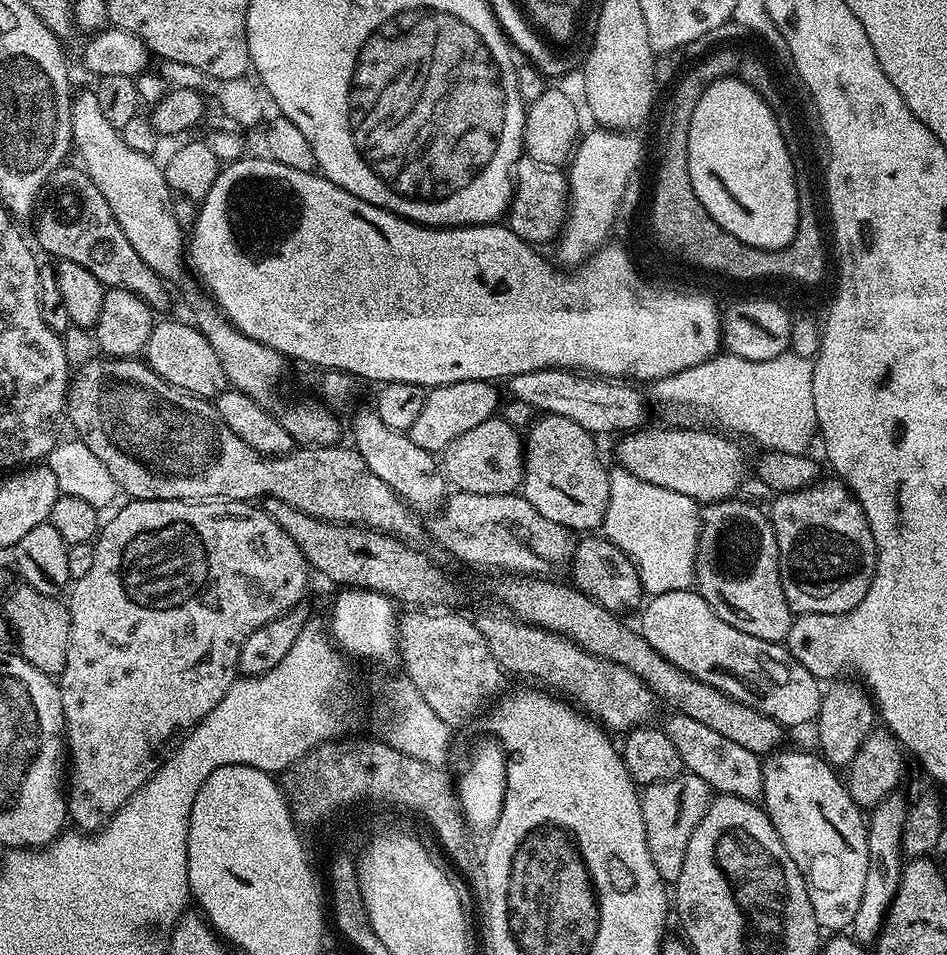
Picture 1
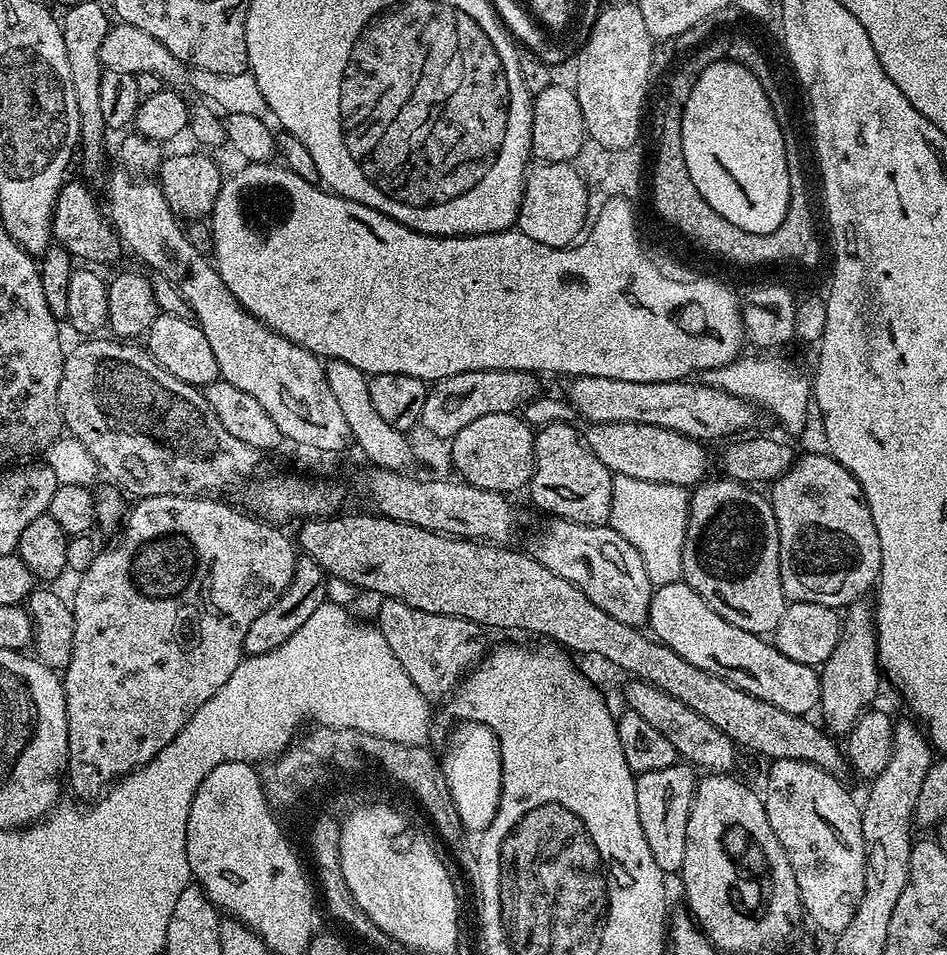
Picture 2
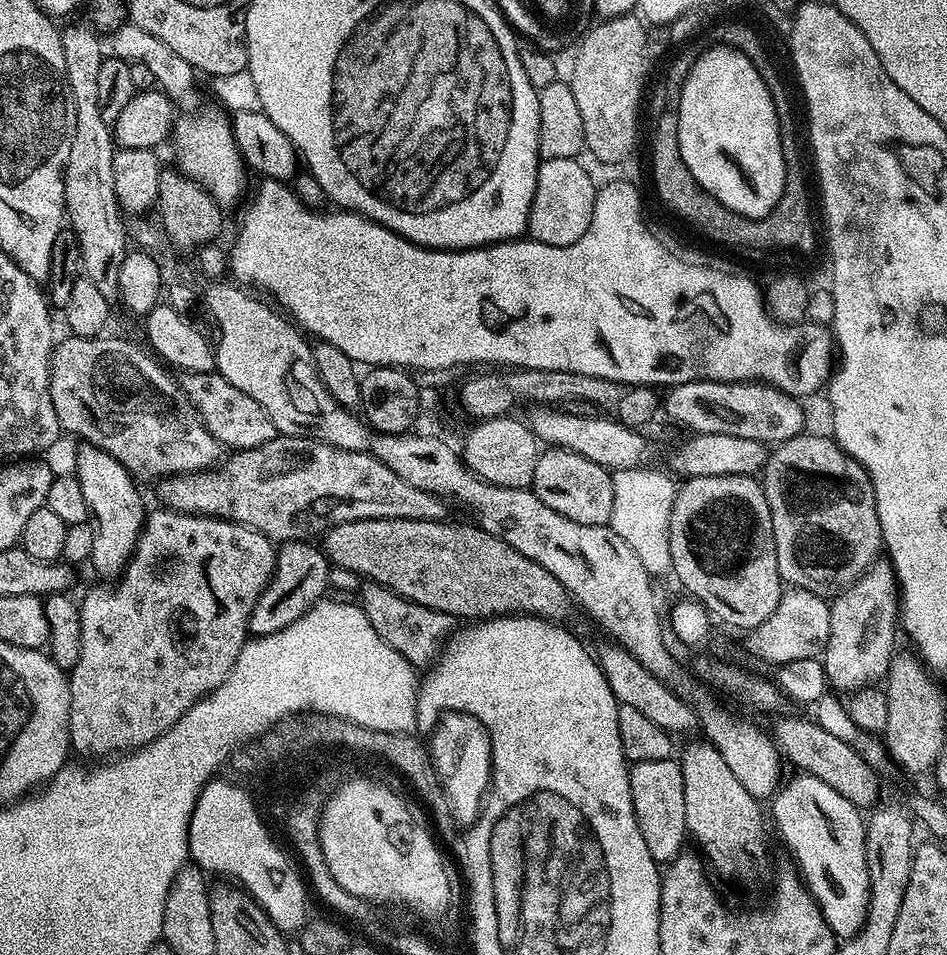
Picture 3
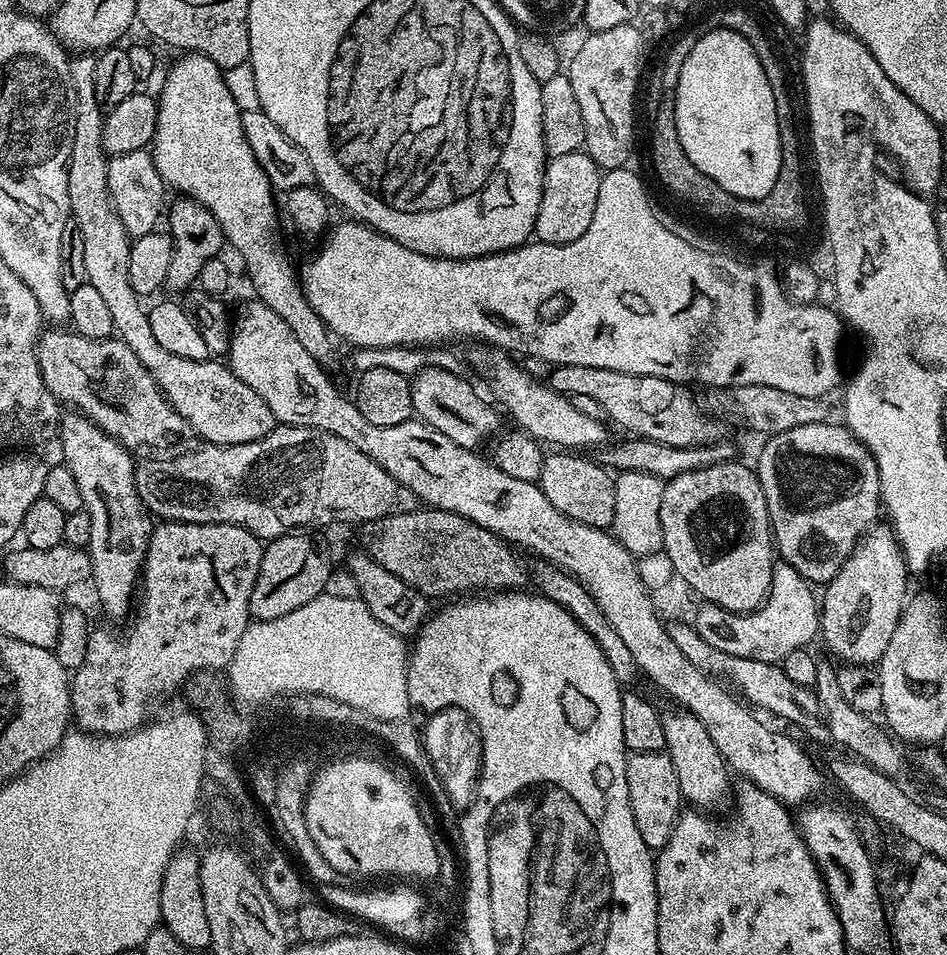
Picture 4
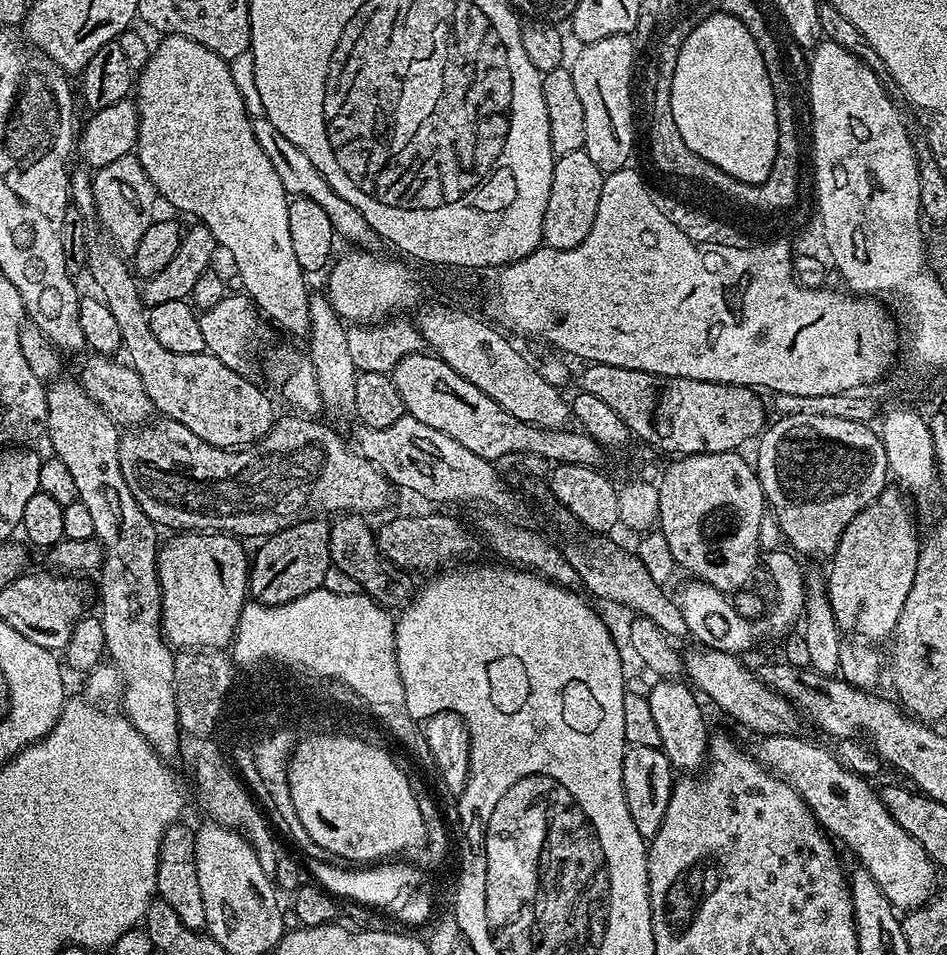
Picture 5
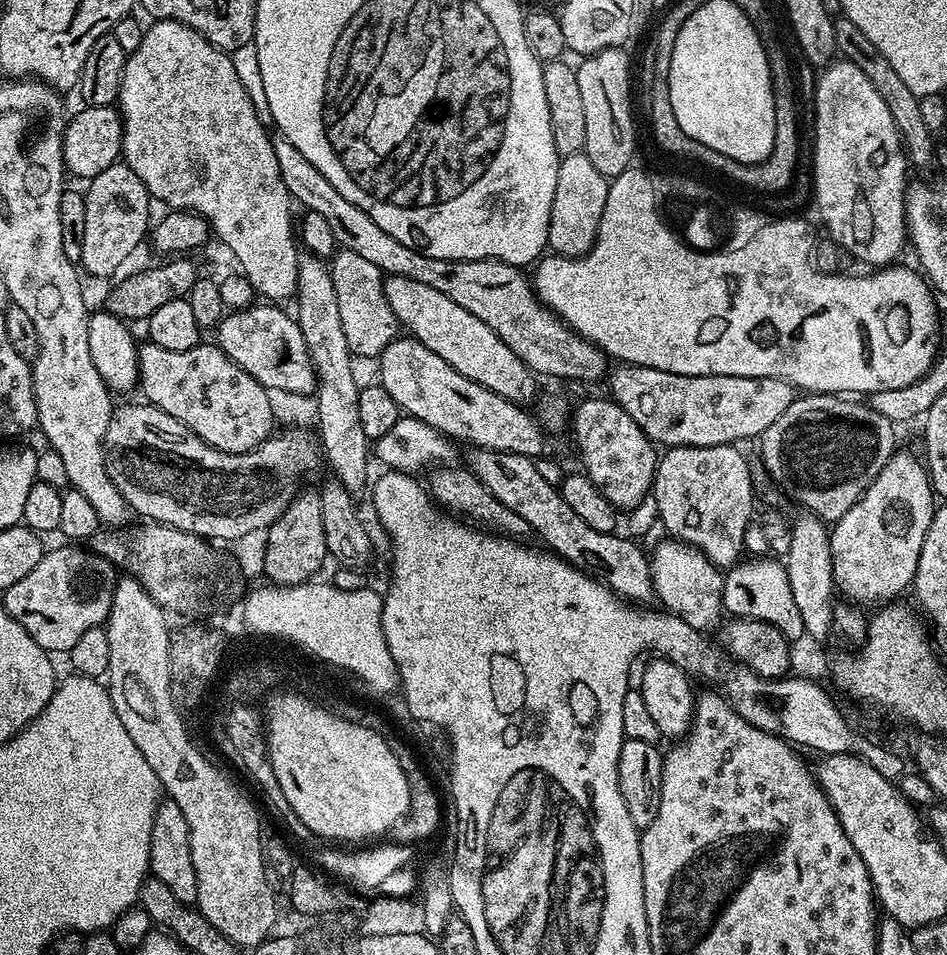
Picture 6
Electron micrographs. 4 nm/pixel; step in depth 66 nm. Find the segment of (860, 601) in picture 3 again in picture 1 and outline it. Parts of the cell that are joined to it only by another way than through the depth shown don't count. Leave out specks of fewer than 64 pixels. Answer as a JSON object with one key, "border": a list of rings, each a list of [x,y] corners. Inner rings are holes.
{"border":[[[840,678],[827,685],[821,698],[820,712],[814,721],[816,740],[820,743],[819,755],[833,768],[840,770],[851,764],[858,748],[878,724],[878,713],[874,701],[863,683],[852,678]]]}

